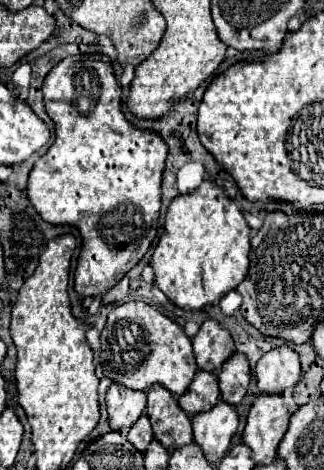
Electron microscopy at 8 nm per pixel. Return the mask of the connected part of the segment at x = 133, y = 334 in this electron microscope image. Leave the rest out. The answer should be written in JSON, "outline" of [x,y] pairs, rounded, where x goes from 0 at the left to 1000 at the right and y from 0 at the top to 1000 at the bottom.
{"outline":[[[395,640],[352,653],[333,666],[333,683],[309,709],[309,721],[309,777],[321,798],[358,815],[377,815],[383,823],[451,832],[488,815],[525,836],[562,840],[562,832],[574,832],[586,819],[599,789],[611,785],[593,726],[562,696],[438,640]]]}

